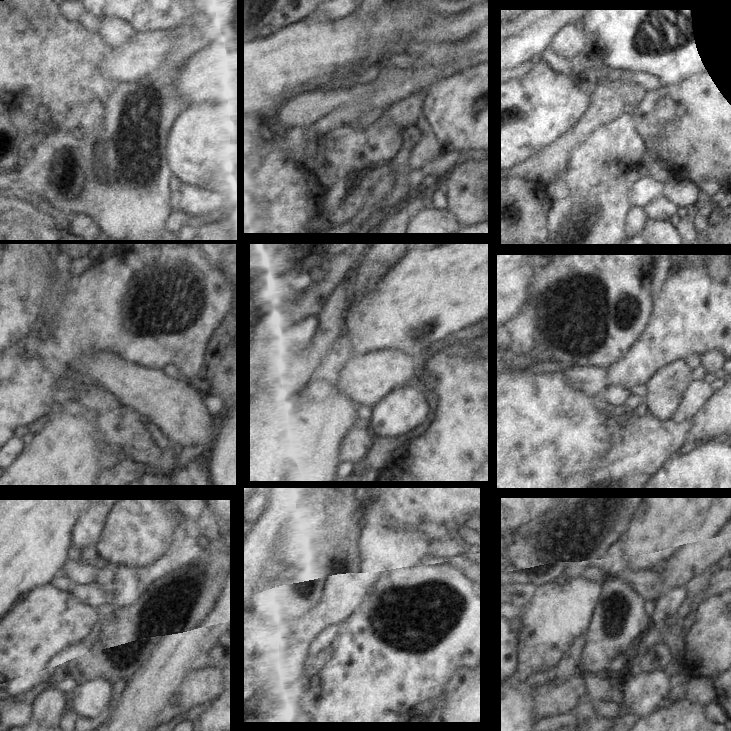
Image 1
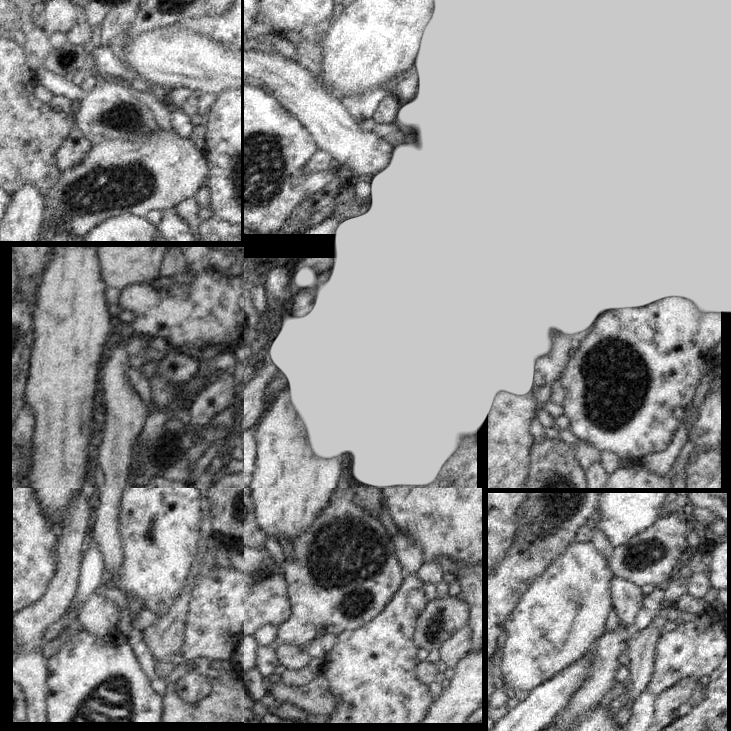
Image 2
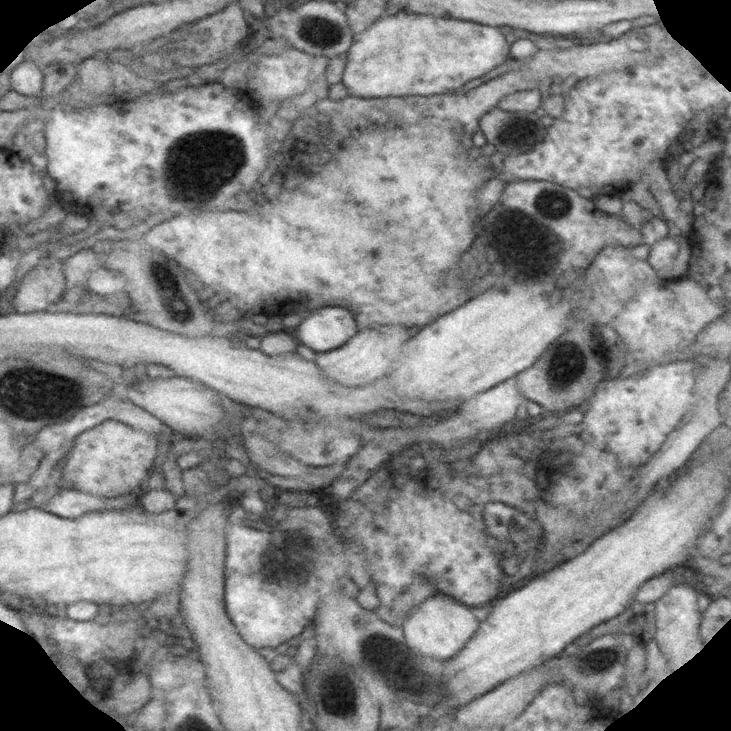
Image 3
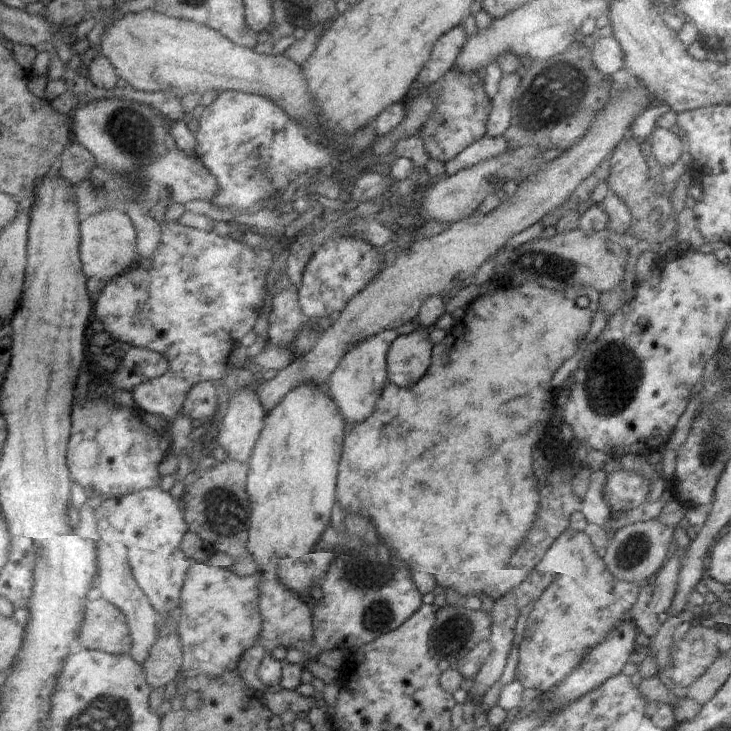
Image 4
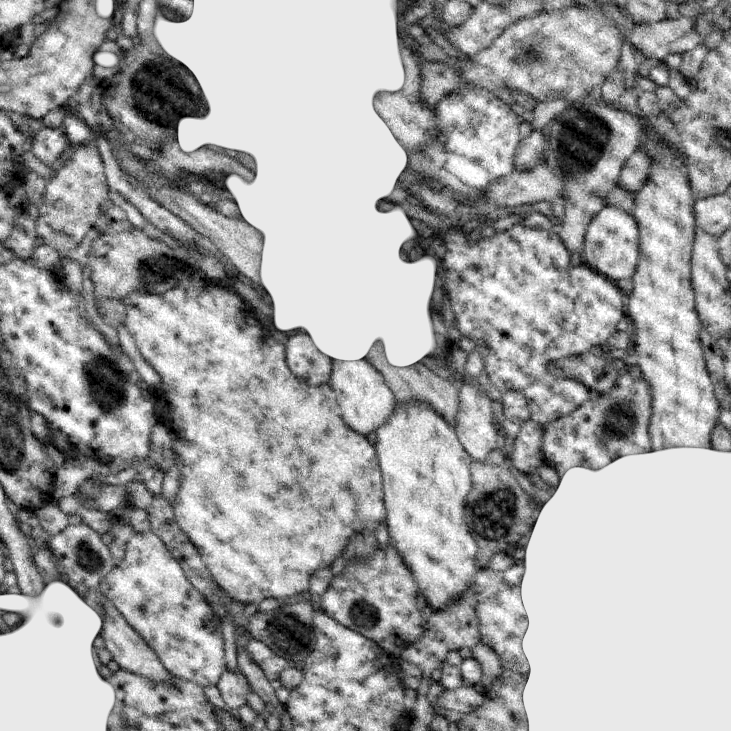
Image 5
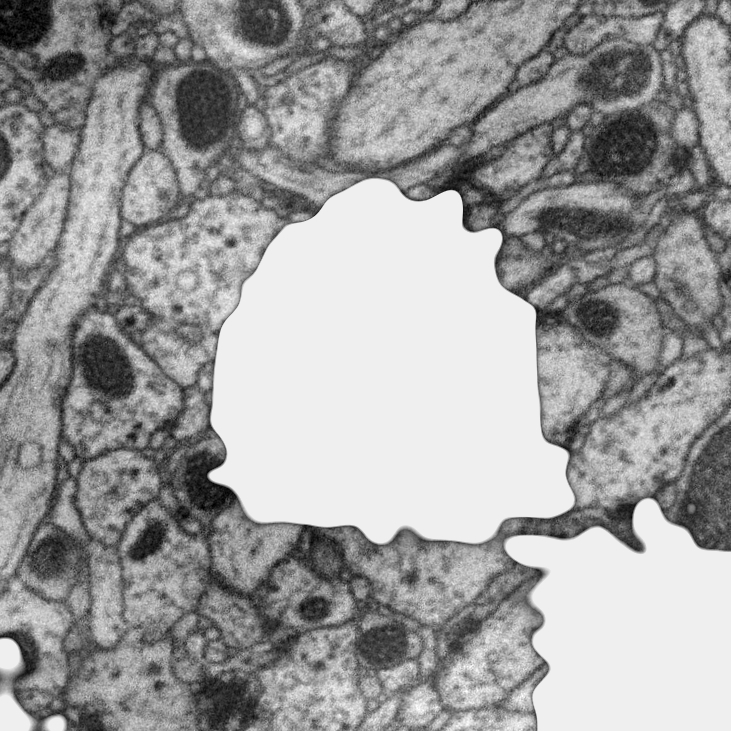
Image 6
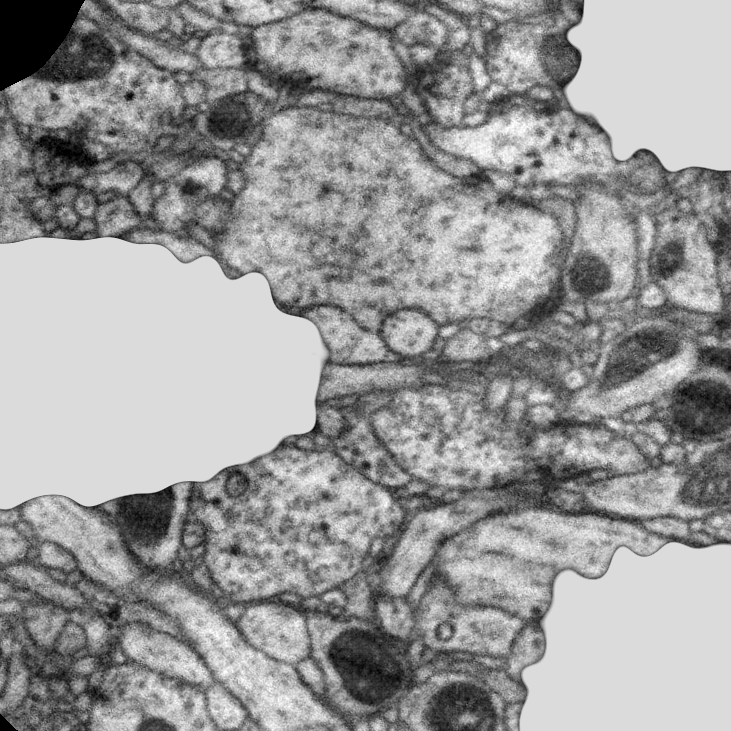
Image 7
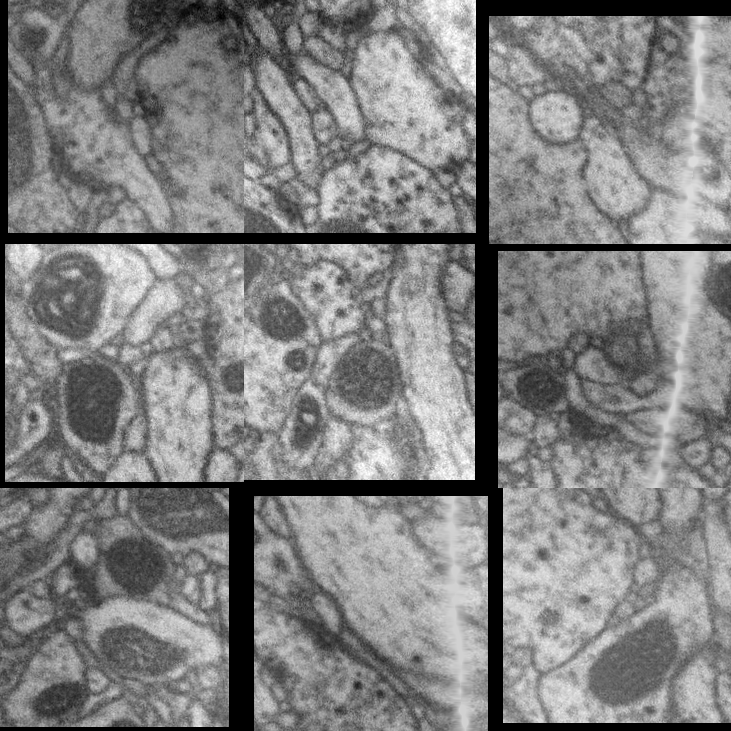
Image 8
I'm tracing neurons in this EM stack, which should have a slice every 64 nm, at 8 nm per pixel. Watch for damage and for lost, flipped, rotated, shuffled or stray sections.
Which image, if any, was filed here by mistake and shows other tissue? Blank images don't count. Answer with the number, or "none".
none

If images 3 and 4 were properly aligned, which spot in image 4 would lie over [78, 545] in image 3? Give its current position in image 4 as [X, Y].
[408, 29]

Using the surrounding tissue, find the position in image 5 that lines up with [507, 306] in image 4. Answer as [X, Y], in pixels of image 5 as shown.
[211, 308]

